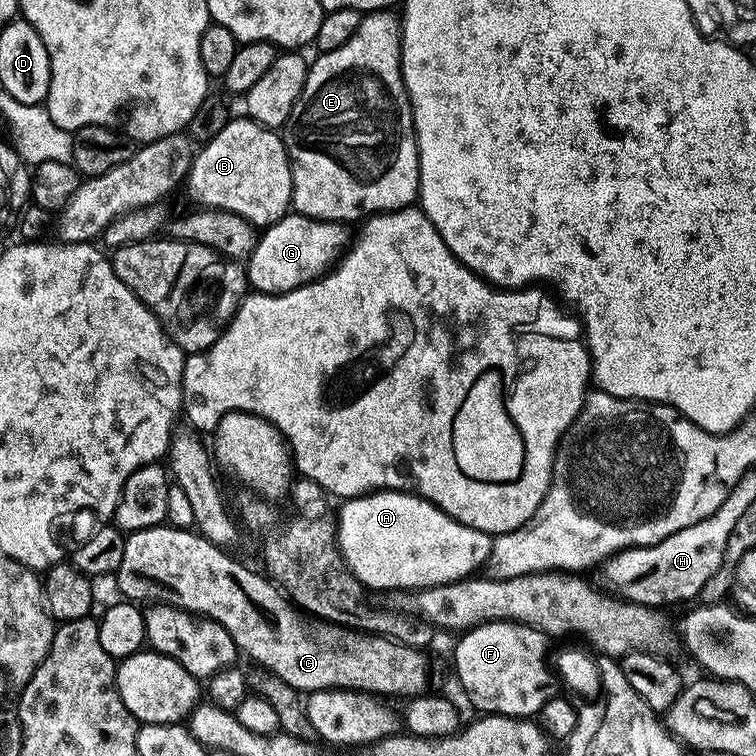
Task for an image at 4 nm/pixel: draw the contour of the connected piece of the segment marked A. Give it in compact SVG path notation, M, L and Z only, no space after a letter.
M377 490L369 492L367 496L354 496L343 501L338 515L338 543L340 552L344 555L344 561L348 563L348 568L364 583L365 589L372 588L408 588L407 590L419 590L421 588L433 588L439 584L455 584L457 580L462 580L473 575L475 568L480 568L489 563L492 555L493 537L487 532L479 532L454 518L450 518L441 508L434 507L429 500L423 500L421 496L411 492L398 492L395 490Z

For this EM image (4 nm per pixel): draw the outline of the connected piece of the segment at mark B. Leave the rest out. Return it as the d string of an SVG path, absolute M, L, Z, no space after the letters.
M232 118L228 125L212 140L201 147L192 157L192 169L186 177L186 188L192 191L197 205L204 208L230 210L249 220L257 229L263 230L269 224L276 224L292 208L292 161L288 159L288 147L279 131L264 128L251 118Z

